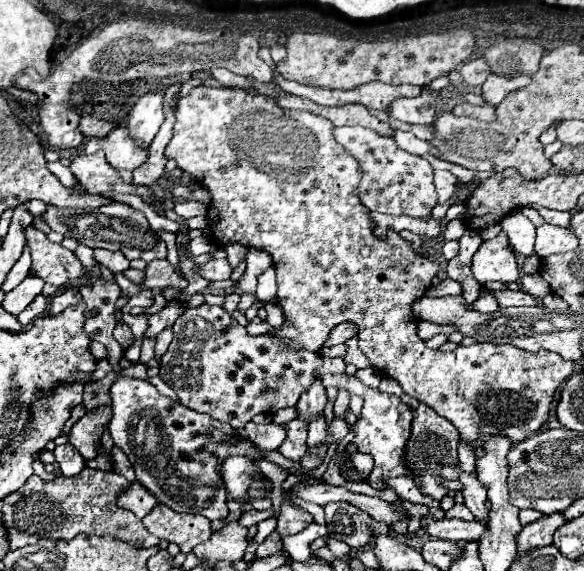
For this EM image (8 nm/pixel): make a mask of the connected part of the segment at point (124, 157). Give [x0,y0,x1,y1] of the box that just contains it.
[84,126,146,170]

